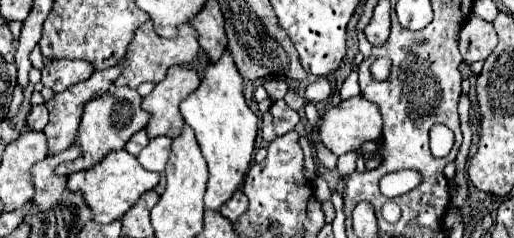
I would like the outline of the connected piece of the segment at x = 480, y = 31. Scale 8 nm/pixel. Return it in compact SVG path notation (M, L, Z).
M469 16L461 28L459 50L465 62L485 60L497 46L497 32L491 22L485 22L479 16Z

